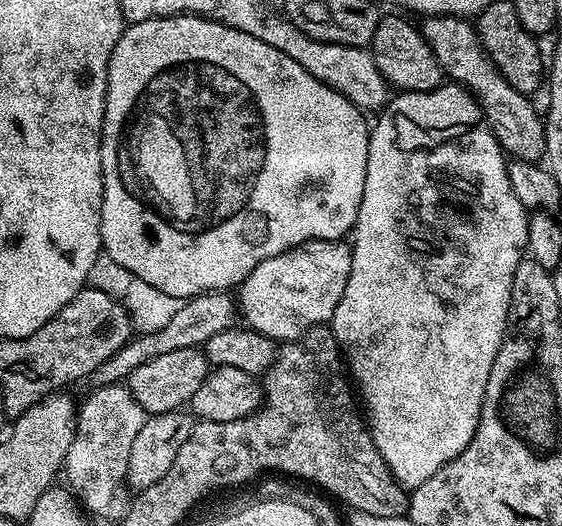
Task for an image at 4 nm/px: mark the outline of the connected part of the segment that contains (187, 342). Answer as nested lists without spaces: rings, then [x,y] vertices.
[[[210,292],[185,300],[179,312],[167,325],[156,329],[156,333],[135,334],[120,350],[112,353],[108,361],[96,365],[88,380],[89,386],[97,389],[121,384],[129,380],[132,369],[144,365],[144,361],[152,361],[152,357],[160,357],[163,353],[176,353],[176,349],[201,348],[216,333],[224,333],[224,329],[235,326],[237,311],[235,298],[227,292]]]

